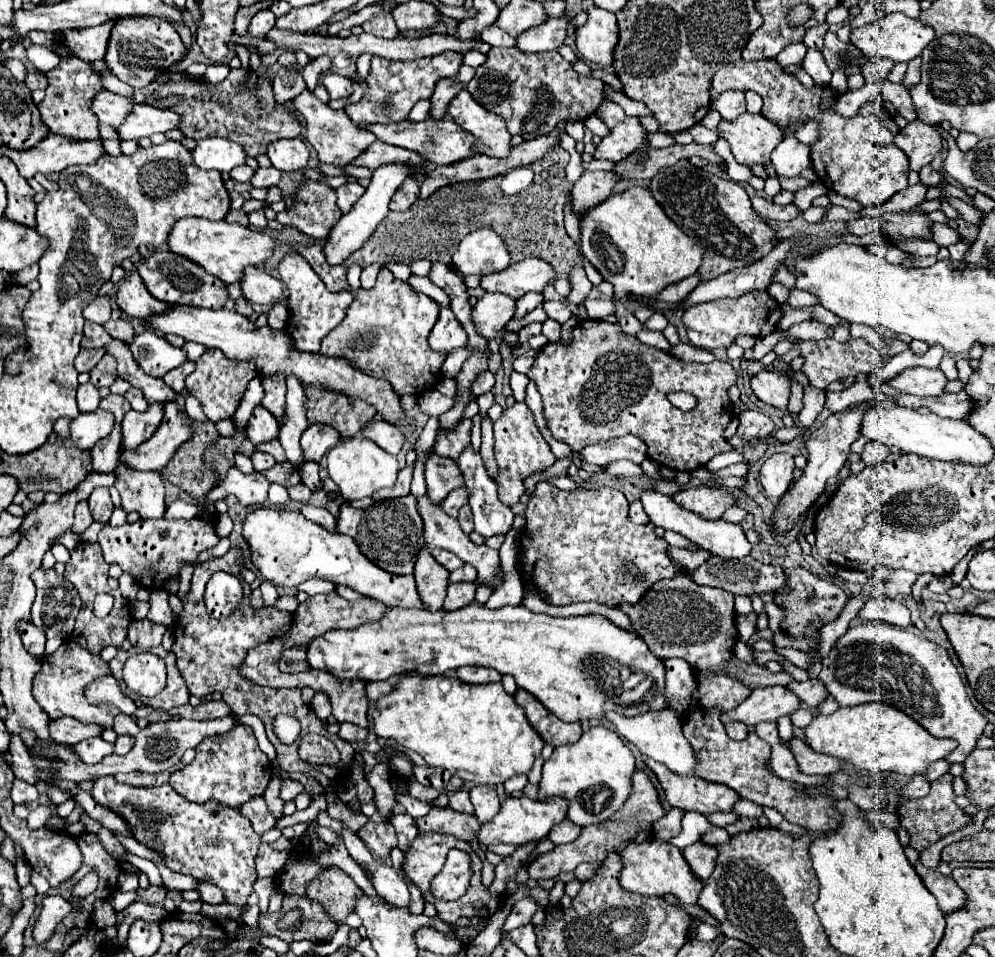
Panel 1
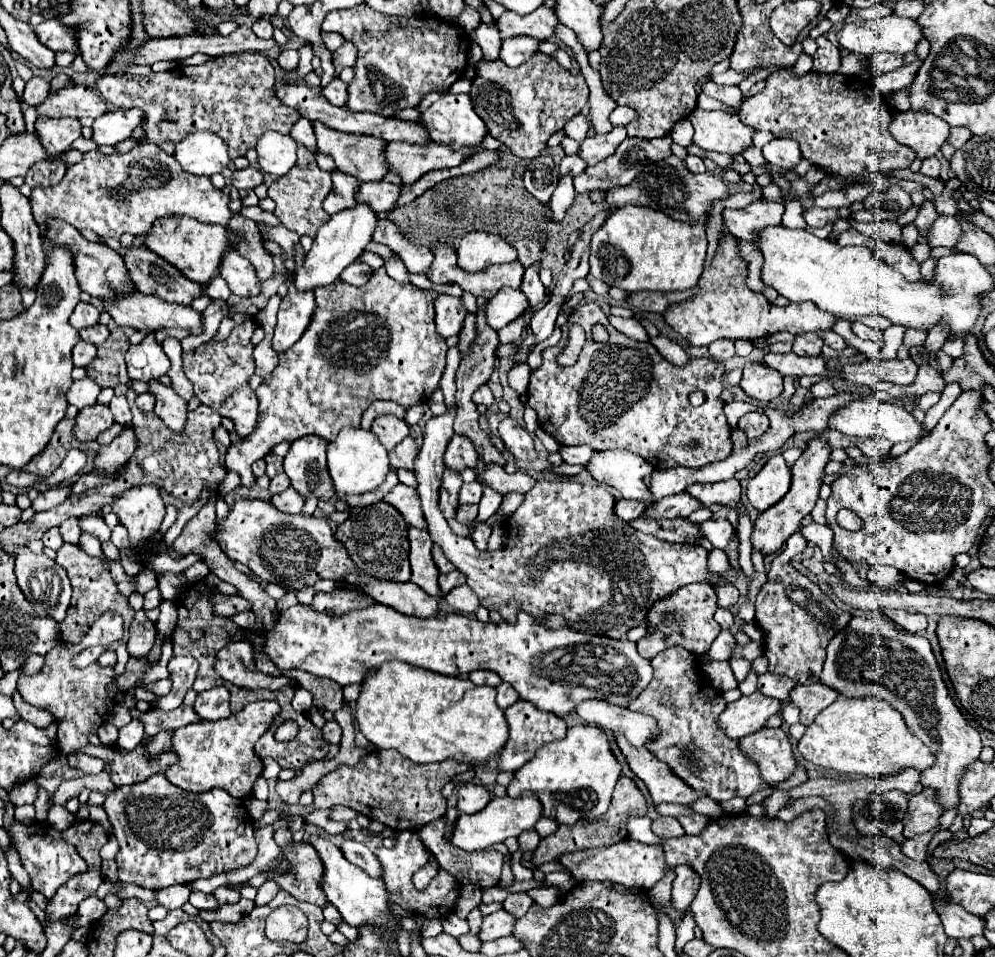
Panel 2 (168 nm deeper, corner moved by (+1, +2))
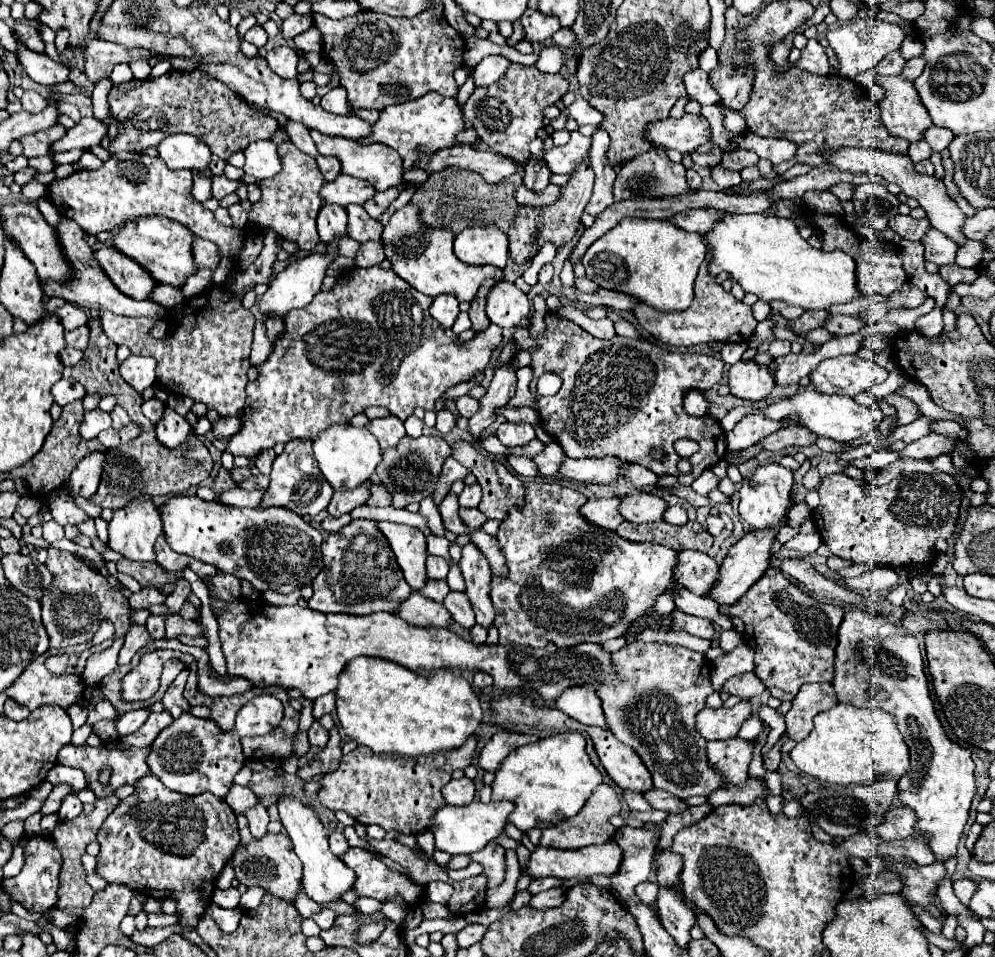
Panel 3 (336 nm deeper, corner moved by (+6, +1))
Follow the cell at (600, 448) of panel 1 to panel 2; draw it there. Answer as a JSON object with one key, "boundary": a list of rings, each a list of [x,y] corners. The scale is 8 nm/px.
{"boundary":[[[571,445],[571,447],[561,447],[559,453],[567,465],[585,465],[599,451],[593,451],[593,447],[589,445]]]}

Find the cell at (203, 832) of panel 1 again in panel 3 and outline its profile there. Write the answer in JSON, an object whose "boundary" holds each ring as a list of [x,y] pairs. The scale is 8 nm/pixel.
{"boundary":[[[148,774],[148,776],[144,776],[144,778],[140,778],[140,780],[136,782],[134,794],[128,796],[126,800],[122,800],[122,802],[116,806],[116,810],[108,816],[108,820],[104,820],[104,824],[100,826],[100,832],[98,832],[98,838],[96,838],[96,840],[100,842],[100,854],[96,856],[96,860],[98,860],[98,864],[96,864],[96,874],[98,874],[98,876],[102,876],[102,878],[104,878],[106,882],[110,882],[110,884],[124,884],[124,886],[128,886],[128,888],[132,888],[132,890],[136,890],[136,892],[140,892],[140,894],[148,894],[150,898],[156,898],[156,900],[166,900],[166,898],[174,900],[174,902],[176,902],[176,914],[180,914],[178,924],[180,924],[182,928],[196,928],[198,920],[200,920],[206,907],[212,901],[216,878],[220,876],[222,868],[224,868],[226,862],[230,860],[234,848],[240,844],[240,834],[238,834],[238,826],[236,826],[236,816],[234,816],[234,812],[230,810],[230,806],[224,802],[224,798],[212,796],[212,794],[208,794],[208,792],[206,792],[206,794],[200,794],[200,796],[184,796],[184,794],[178,794],[178,792],[168,790],[154,774]]]}

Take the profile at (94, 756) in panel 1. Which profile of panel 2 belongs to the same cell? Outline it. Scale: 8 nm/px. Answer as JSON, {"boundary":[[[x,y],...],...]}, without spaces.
{"boundary":[[[71,753],[69,755],[69,765],[85,771],[87,775],[93,775],[93,773],[101,773],[105,763],[101,763],[101,759],[93,757],[93,755],[85,755],[85,753]]]}

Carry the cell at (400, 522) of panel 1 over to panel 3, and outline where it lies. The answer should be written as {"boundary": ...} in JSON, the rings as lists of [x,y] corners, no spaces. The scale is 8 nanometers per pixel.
{"boundary":[[[352,520],[340,532],[330,534],[322,544],[322,560],[326,572],[326,588],[314,588],[308,606],[320,612],[346,614],[396,614],[398,606],[408,600],[412,588],[404,580],[386,538],[372,520]]]}

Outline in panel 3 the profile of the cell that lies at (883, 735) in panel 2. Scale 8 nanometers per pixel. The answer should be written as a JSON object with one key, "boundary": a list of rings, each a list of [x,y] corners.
{"boundary":[[[836,704],[814,718],[814,730],[790,752],[796,768],[812,778],[832,784],[874,784],[878,780],[900,780],[910,768],[904,744],[892,716],[878,710]]]}

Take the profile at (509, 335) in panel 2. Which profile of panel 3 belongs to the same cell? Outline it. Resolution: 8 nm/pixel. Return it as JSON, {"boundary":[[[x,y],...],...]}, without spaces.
{"boundary":[[[370,266],[344,272],[332,290],[318,292],[306,308],[292,310],[288,314],[284,322],[284,336],[276,342],[268,360],[258,366],[260,378],[248,384],[248,410],[244,414],[244,424],[240,432],[228,440],[226,450],[234,456],[250,458],[254,466],[260,450],[272,448],[276,442],[286,444],[294,438],[314,440],[318,432],[332,424],[348,424],[352,416],[364,412],[368,406],[384,406],[400,420],[412,416],[414,408],[418,406],[424,410],[434,410],[436,398],[446,388],[460,382],[470,382],[476,374],[486,370],[494,348],[498,348],[502,340],[502,330],[500,326],[490,324],[470,342],[458,342],[458,336],[452,330],[440,328],[440,324],[430,316],[430,304],[430,296],[416,292],[392,270]]]}

